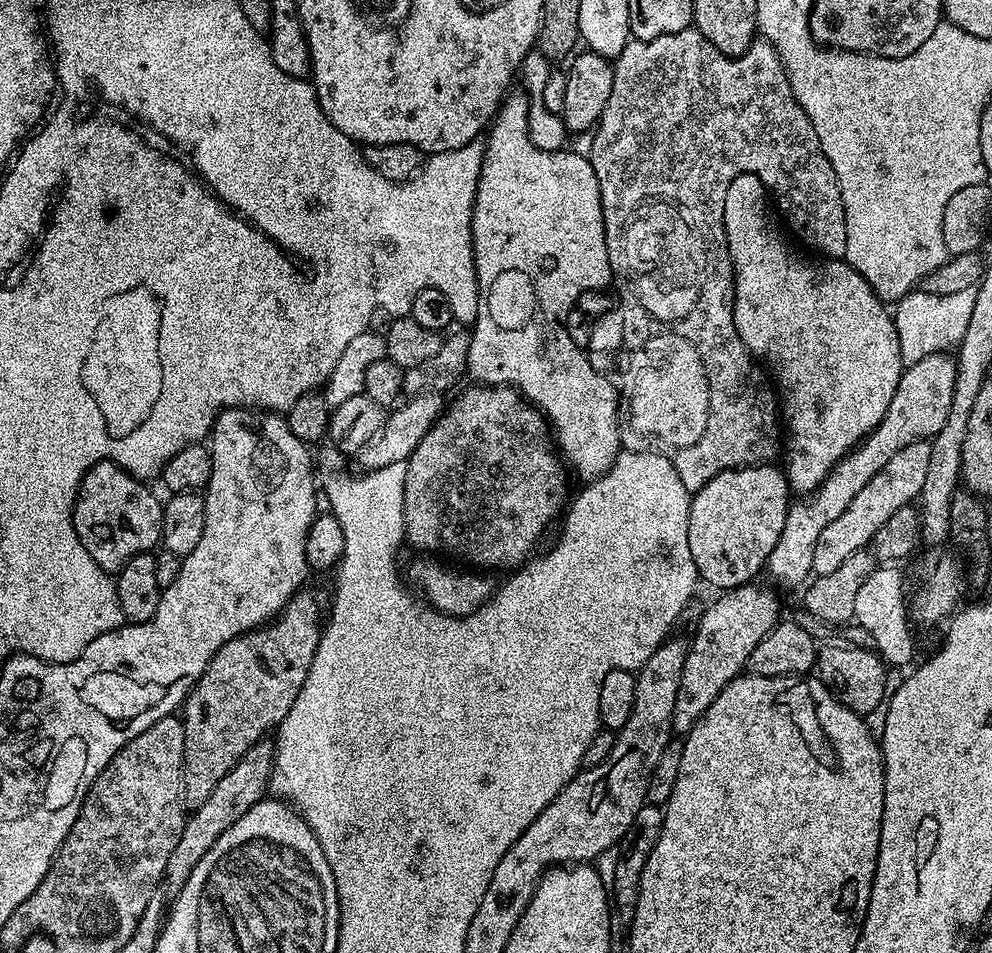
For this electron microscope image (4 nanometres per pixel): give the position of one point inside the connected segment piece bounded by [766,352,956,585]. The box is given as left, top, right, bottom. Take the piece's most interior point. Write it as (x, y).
(921, 404)

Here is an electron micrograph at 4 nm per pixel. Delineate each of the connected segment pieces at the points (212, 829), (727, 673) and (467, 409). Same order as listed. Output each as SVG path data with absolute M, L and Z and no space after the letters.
M265 738L250 746L250 750L246 750L246 754L238 758L234 770L230 770L230 774L226 774L226 778L222 778L218 786L214 786L210 798L206 798L206 802L202 802L202 806L195 808L185 819L182 838L178 838L178 846L174 846L174 854L170 854L170 862L166 862L164 871L163 883L166 888L168 884L169 893L180 892L186 878L190 878L194 866L202 862L202 854L206 854L206 850L210 850L210 846L214 846L214 842L218 842L218 838L222 838L222 834L226 834L226 830L230 830L230 826L234 826L234 822L238 822L238 818L242 818L246 810L250 810L269 795L275 760L273 745L271 739Z
M749 582L741 588L721 591L720 596L700 616L696 633L688 644L686 666L682 666L682 682L678 682L678 702L674 702L672 731L686 734L696 725L698 718L710 710L710 702L732 679L747 669L754 646L770 634L772 627L781 623L780 600L760 582Z
M471 387L445 407L426 438L408 456L404 534L409 545L465 560L476 570L516 570L533 555L532 547L551 526L552 519L565 511L570 500L570 472L554 447L550 425L539 408L532 407L514 388Z

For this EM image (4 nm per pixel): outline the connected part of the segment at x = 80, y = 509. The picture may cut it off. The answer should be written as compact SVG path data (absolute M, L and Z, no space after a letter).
M110 460L98 462L82 478L76 504L72 507L74 530L82 546L86 546L86 554L90 554L90 558L94 558L94 562L98 562L98 566L102 566L109 574L119 572L122 565L134 558L134 554L153 551L161 543L162 500L148 488L151 487L145 481L136 479L125 468L119 468Z

